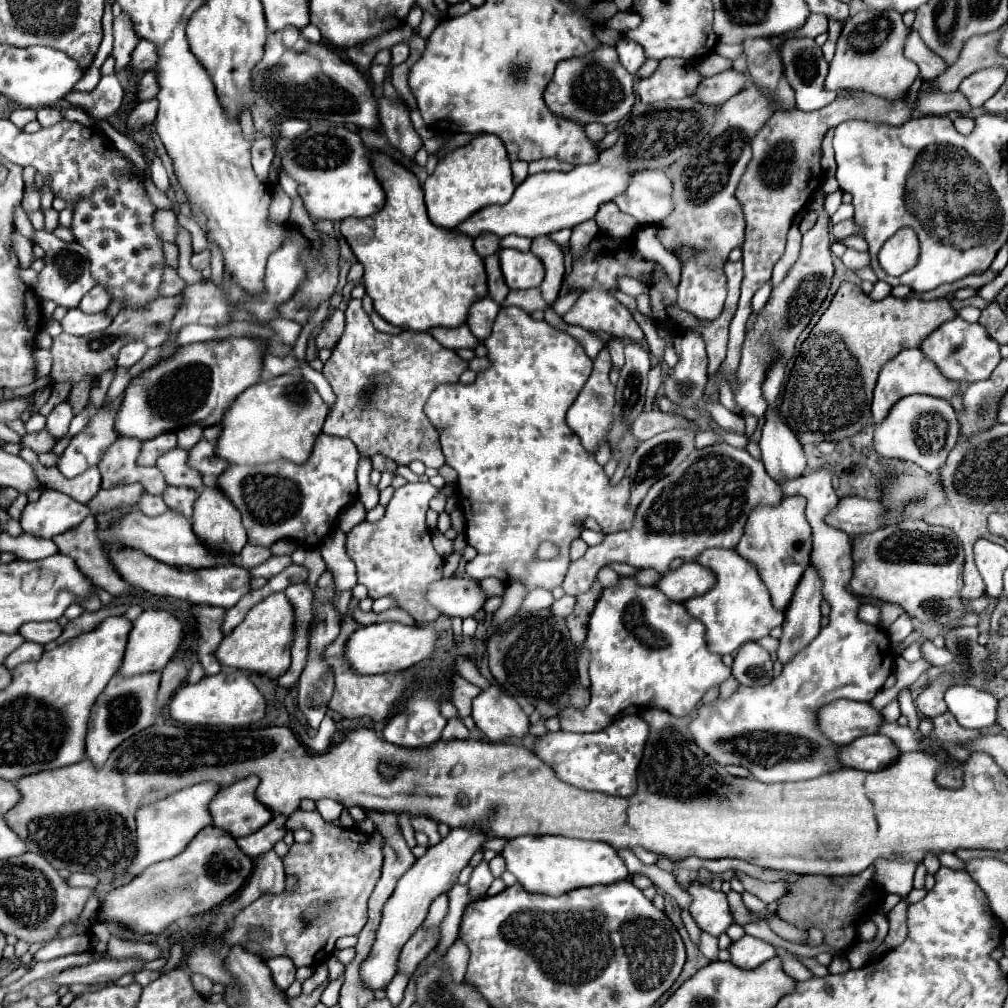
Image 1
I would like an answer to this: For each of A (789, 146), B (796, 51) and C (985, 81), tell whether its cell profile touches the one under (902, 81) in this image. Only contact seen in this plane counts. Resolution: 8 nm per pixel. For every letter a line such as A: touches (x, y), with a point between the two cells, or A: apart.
A: touches (877, 95)
B: touches (824, 80)
C: apart

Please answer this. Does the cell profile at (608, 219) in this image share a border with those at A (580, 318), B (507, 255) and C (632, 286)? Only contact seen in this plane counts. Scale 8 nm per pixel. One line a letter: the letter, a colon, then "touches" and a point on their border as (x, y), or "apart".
A: touches (616, 237)
B: apart
C: apart

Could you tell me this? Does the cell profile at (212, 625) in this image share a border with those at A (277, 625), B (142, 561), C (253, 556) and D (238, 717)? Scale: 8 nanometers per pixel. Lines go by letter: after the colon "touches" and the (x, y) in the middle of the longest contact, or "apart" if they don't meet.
A: touches (217, 657)
B: touches (209, 605)
C: apart
D: touches (215, 673)

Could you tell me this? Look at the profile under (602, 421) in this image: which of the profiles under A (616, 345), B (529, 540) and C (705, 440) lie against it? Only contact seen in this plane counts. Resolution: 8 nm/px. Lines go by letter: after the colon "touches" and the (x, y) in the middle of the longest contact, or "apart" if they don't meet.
A: touches (610, 355)
B: touches (568, 410)
C: apart

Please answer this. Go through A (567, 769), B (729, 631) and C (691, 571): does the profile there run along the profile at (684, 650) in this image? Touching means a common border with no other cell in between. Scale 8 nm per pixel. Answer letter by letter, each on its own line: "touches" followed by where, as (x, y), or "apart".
A: touches (592, 732)
B: touches (705, 630)
C: touches (667, 595)

